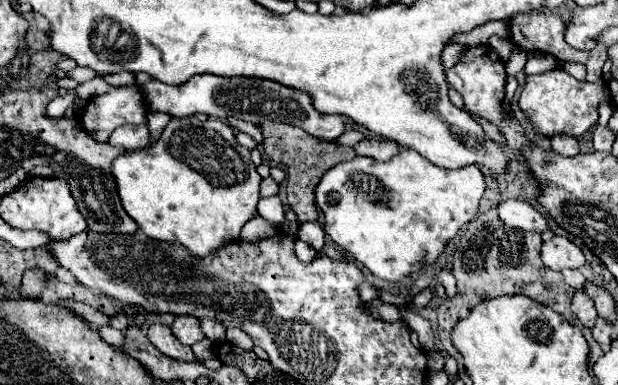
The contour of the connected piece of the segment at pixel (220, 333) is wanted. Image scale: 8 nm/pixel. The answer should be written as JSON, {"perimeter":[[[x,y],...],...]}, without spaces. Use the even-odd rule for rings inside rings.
{"perimeter":[[[200,319],[200,325],[202,325],[202,331],[206,333],[206,337],[210,341],[218,341],[218,343],[224,343],[226,341],[226,329],[218,323],[218,321],[212,321],[212,319]]]}

